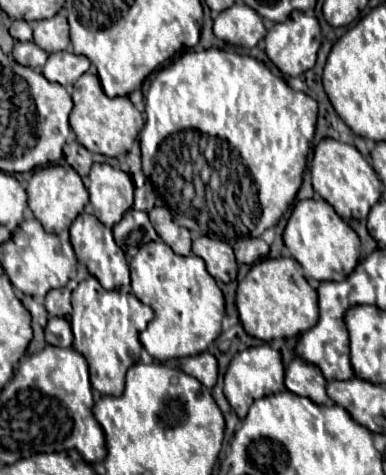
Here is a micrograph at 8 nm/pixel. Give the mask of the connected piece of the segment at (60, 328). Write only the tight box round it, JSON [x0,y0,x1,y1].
[46,318,72,348]

